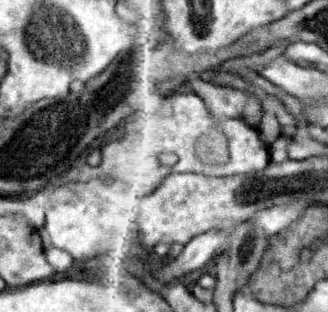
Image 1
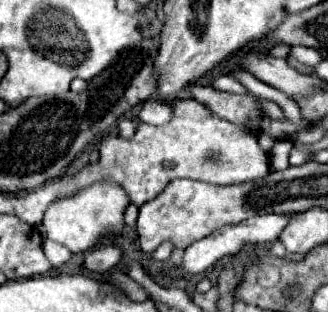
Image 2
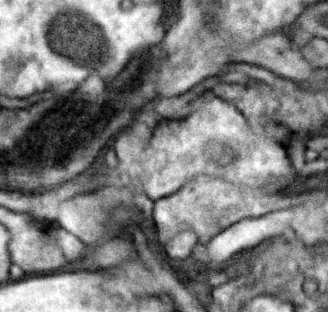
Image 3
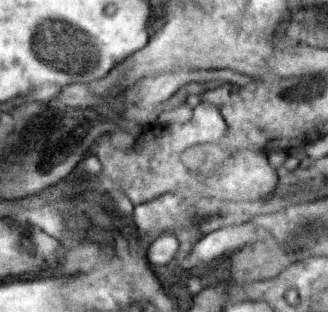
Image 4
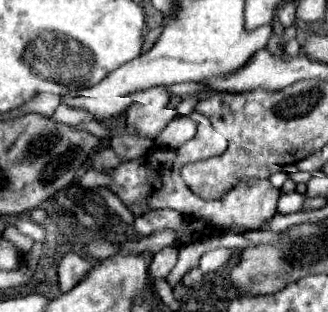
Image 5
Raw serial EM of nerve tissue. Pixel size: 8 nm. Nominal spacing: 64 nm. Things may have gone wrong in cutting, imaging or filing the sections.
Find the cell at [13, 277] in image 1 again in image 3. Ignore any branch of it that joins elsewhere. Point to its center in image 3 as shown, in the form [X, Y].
[34, 248]

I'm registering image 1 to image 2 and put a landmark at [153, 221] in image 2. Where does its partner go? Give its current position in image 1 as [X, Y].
[152, 216]

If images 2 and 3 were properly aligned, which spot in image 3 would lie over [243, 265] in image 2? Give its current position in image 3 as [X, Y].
[262, 258]

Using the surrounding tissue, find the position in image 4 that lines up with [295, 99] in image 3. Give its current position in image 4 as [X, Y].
[278, 106]

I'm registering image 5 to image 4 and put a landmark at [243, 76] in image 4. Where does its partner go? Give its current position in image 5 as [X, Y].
[234, 89]

